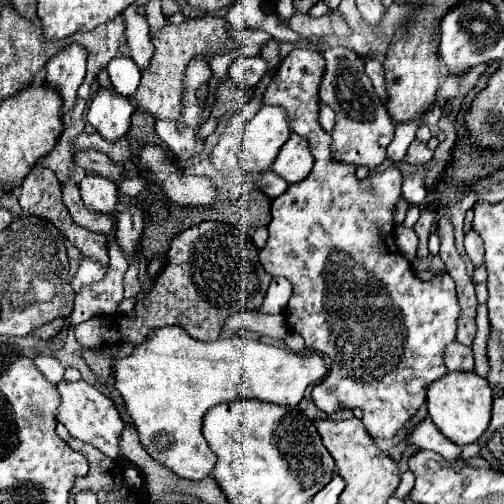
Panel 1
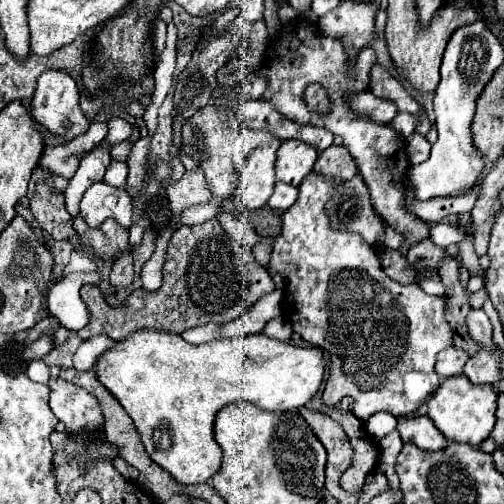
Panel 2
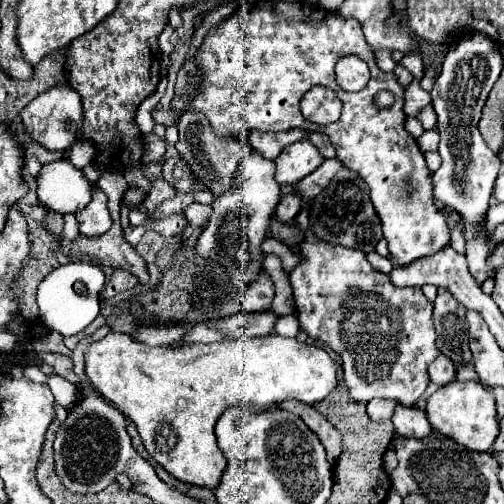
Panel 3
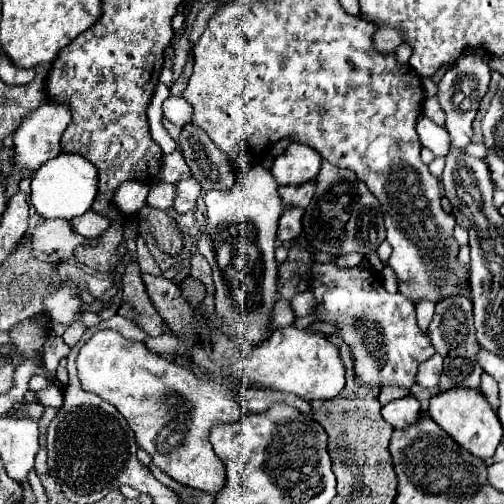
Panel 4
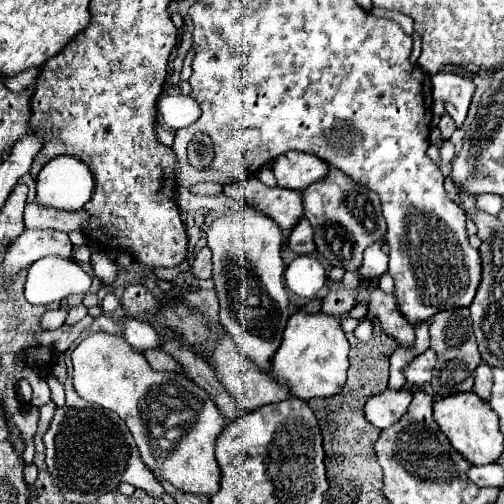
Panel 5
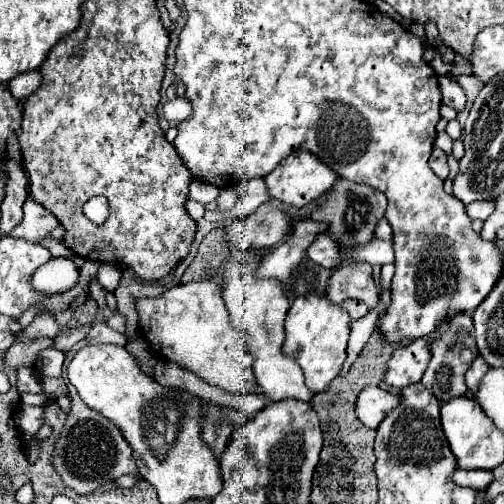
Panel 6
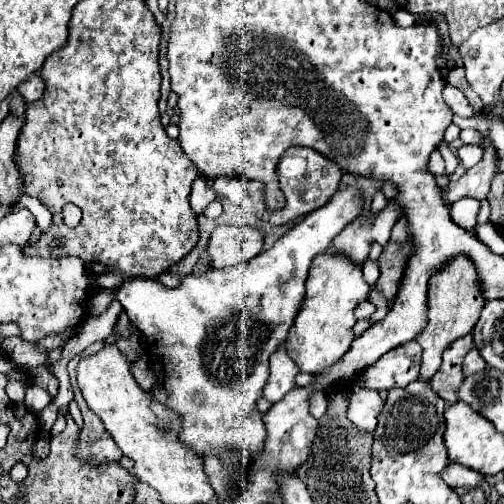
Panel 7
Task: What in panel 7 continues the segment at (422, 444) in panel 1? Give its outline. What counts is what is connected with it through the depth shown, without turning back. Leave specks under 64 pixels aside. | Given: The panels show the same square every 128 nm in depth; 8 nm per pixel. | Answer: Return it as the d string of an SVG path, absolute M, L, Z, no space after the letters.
M358 388L352 396L350 396L350 404L348 404L348 418L350 422L360 428L360 430L368 430L374 432L376 428L376 418L382 410L384 402L378 396L376 390L366 390L366 388Z

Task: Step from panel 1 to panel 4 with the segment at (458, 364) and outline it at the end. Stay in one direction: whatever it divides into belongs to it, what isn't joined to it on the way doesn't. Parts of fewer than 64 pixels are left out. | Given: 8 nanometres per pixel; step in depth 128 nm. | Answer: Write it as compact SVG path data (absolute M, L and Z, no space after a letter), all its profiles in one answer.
M434 354L432 358L428 358L426 362L420 364L420 370L416 374L416 384L424 386L424 388L438 386L440 372L442 372L442 356L440 354Z

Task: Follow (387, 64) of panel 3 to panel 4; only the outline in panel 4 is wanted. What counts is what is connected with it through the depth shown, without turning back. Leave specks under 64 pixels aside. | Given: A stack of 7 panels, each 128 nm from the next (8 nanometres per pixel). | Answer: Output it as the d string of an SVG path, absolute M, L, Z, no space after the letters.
M380 26L374 36L376 48L384 50L384 52L394 52L402 42L404 42L404 32L400 28L392 28L392 26Z

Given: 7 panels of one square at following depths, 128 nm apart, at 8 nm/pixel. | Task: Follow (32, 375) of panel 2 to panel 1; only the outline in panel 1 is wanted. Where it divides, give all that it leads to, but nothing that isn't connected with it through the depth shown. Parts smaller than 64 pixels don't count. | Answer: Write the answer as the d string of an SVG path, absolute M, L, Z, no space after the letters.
M36 356L32 362L36 362L36 366L40 368L40 372L42 372L42 376L48 380L48 382L52 382L52 384L56 384L60 378L64 378L64 368L60 366L60 362L56 360L56 358L52 358L52 356Z

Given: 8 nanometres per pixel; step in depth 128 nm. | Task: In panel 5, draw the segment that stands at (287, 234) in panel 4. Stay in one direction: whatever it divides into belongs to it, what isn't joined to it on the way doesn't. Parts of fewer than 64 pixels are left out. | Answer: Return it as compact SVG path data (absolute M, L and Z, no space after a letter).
M302 218L290 232L288 236L288 248L296 254L310 254L316 250L316 244L314 244L314 232L312 232L312 226L306 218Z

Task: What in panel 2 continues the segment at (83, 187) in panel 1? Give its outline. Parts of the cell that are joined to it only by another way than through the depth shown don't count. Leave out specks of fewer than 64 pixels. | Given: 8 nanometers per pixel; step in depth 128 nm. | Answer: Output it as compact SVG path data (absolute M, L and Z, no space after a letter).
M96 182L80 200L80 216L90 228L98 228L106 218L112 216L122 228L128 230L132 222L132 200L124 190Z

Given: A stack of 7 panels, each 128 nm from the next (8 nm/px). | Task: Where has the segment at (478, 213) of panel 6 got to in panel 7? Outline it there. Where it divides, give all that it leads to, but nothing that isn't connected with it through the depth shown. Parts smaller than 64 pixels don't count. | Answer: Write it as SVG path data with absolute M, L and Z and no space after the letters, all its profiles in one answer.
M462 198L460 202L450 204L452 220L464 228L476 228L476 214L478 214L480 202L476 198Z

